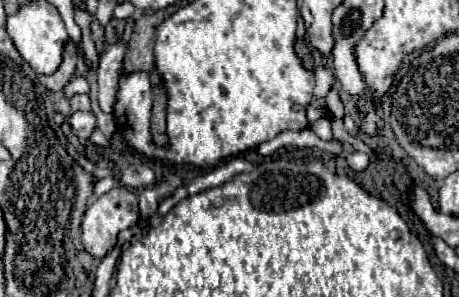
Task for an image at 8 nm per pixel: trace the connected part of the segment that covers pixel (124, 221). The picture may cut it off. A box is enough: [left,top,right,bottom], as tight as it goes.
[81,187,139,259]

